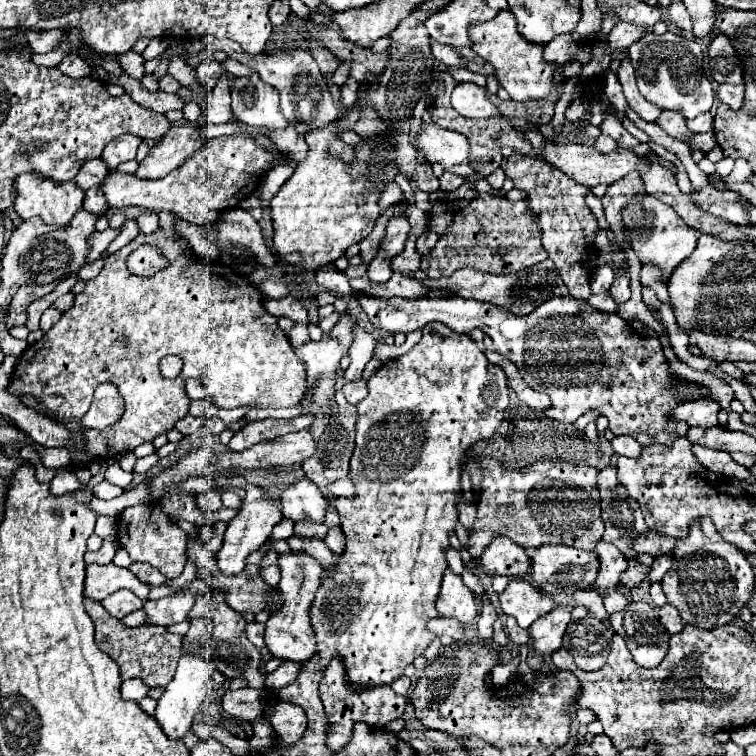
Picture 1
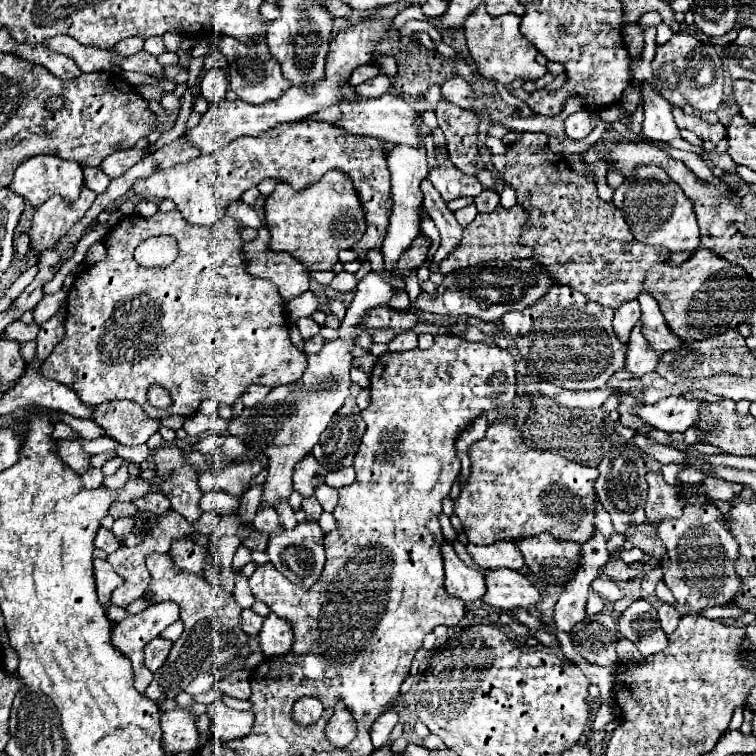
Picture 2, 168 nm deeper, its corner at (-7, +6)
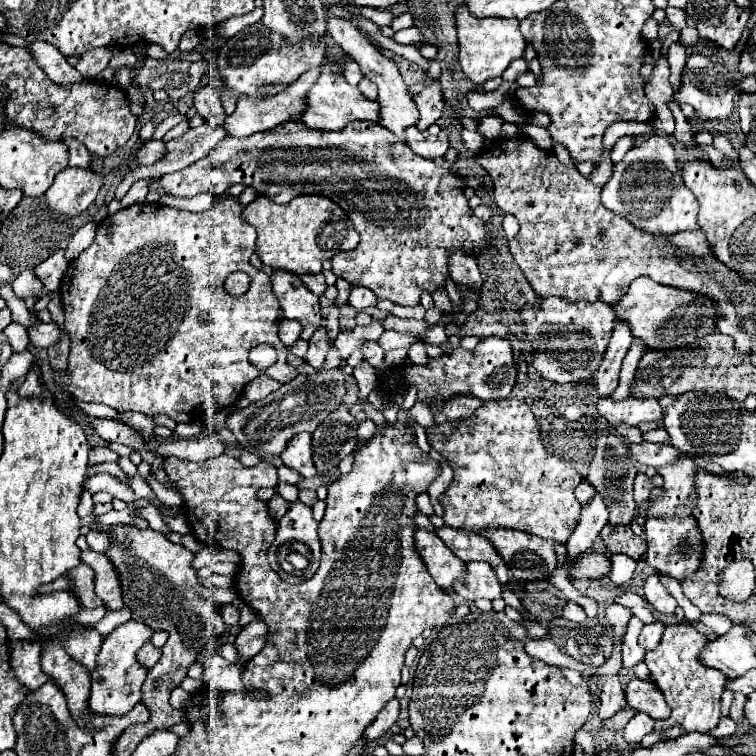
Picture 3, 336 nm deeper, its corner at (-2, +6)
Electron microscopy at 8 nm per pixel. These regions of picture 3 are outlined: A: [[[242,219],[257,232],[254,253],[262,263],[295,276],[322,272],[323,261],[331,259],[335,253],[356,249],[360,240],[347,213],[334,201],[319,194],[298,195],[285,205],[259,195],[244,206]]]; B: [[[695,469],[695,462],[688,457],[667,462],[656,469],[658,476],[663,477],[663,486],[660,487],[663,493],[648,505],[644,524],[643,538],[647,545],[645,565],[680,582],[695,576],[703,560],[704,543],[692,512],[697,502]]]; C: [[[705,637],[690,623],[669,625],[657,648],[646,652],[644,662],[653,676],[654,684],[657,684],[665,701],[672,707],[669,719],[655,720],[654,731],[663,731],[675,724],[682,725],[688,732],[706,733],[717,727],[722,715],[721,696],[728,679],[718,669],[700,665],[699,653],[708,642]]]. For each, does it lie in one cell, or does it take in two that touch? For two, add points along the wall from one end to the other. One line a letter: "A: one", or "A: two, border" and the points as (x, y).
A: one
B: one
C: one

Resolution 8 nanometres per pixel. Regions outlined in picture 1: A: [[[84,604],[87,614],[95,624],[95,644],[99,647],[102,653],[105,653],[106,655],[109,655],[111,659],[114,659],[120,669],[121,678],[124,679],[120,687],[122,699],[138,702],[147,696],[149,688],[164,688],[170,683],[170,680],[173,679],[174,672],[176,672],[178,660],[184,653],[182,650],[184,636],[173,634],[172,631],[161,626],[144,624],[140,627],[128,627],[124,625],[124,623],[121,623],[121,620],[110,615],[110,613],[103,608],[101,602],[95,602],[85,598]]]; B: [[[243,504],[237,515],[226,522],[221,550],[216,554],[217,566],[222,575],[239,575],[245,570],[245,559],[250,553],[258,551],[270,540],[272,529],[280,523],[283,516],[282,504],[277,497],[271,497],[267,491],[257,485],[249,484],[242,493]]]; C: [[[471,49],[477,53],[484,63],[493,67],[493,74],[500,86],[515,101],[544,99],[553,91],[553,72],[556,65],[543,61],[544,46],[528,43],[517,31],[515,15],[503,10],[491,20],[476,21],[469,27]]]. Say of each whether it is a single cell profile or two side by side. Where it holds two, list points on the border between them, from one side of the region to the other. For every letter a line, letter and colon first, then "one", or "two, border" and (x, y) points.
A: two, border (124, 680), (137, 677), (149, 687)
B: one
C: one

